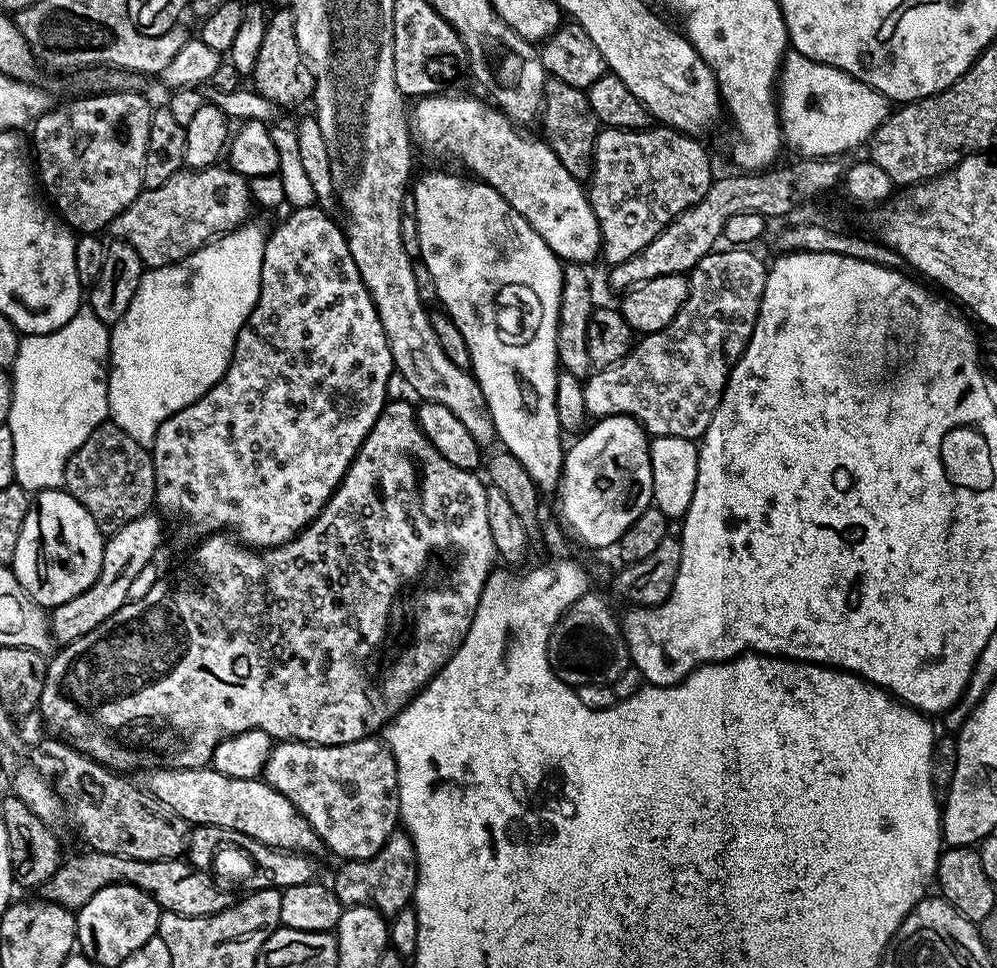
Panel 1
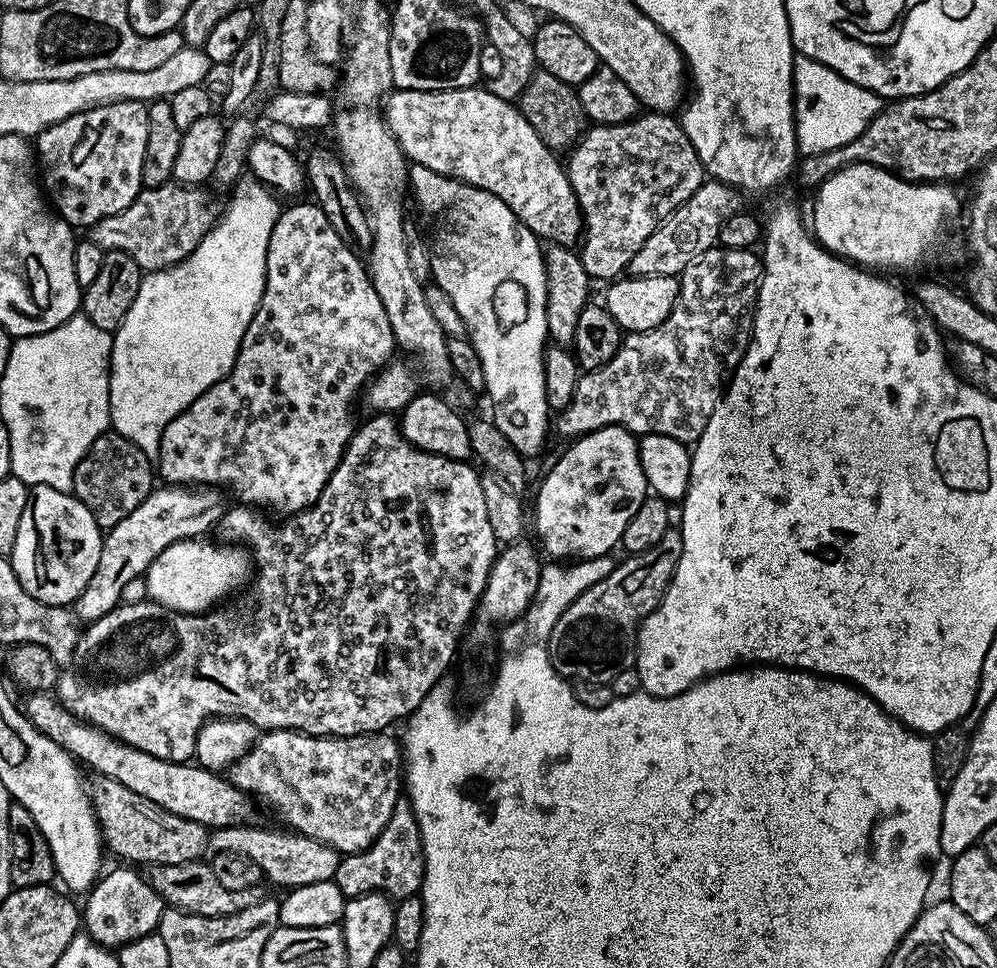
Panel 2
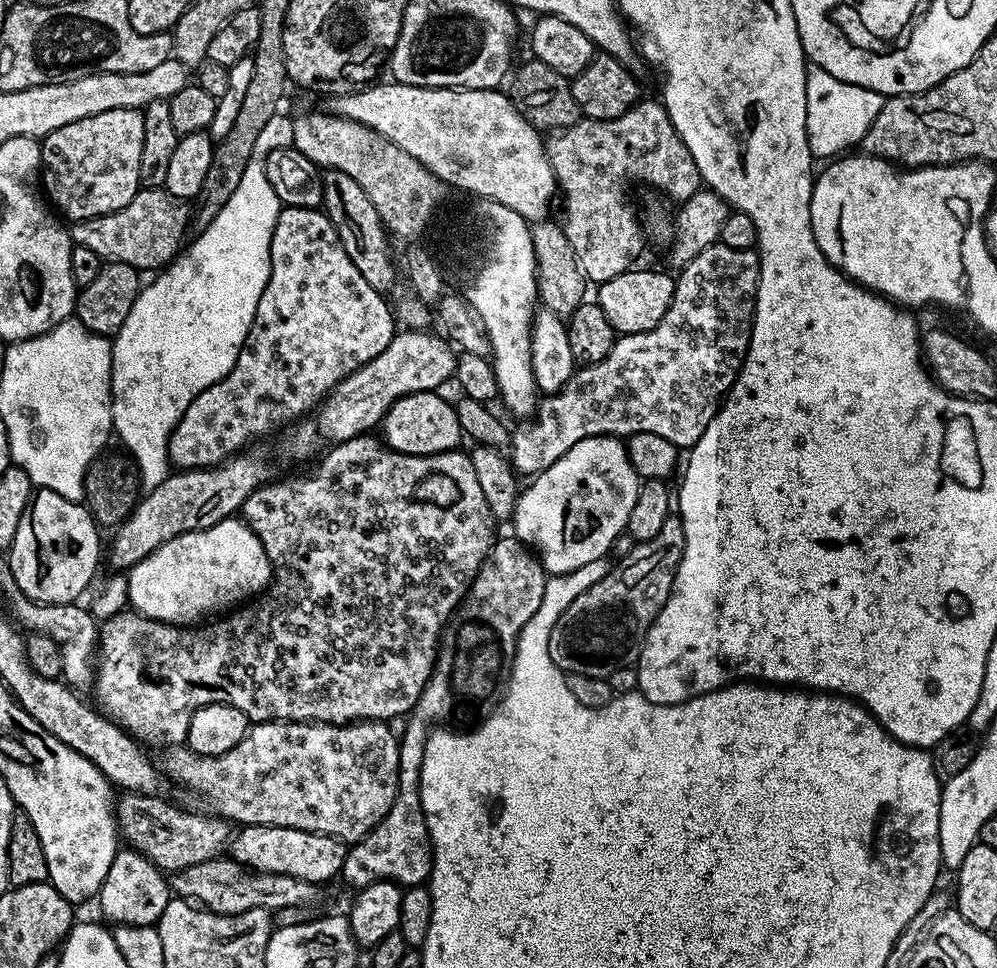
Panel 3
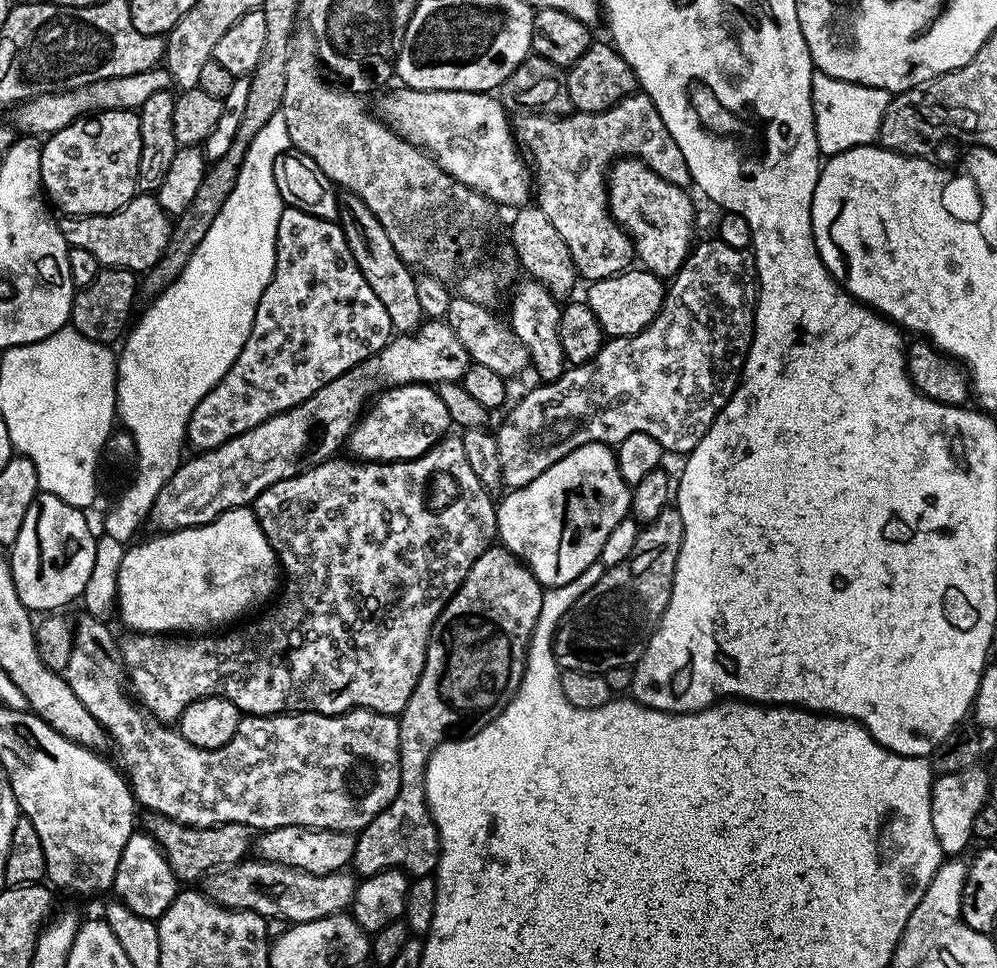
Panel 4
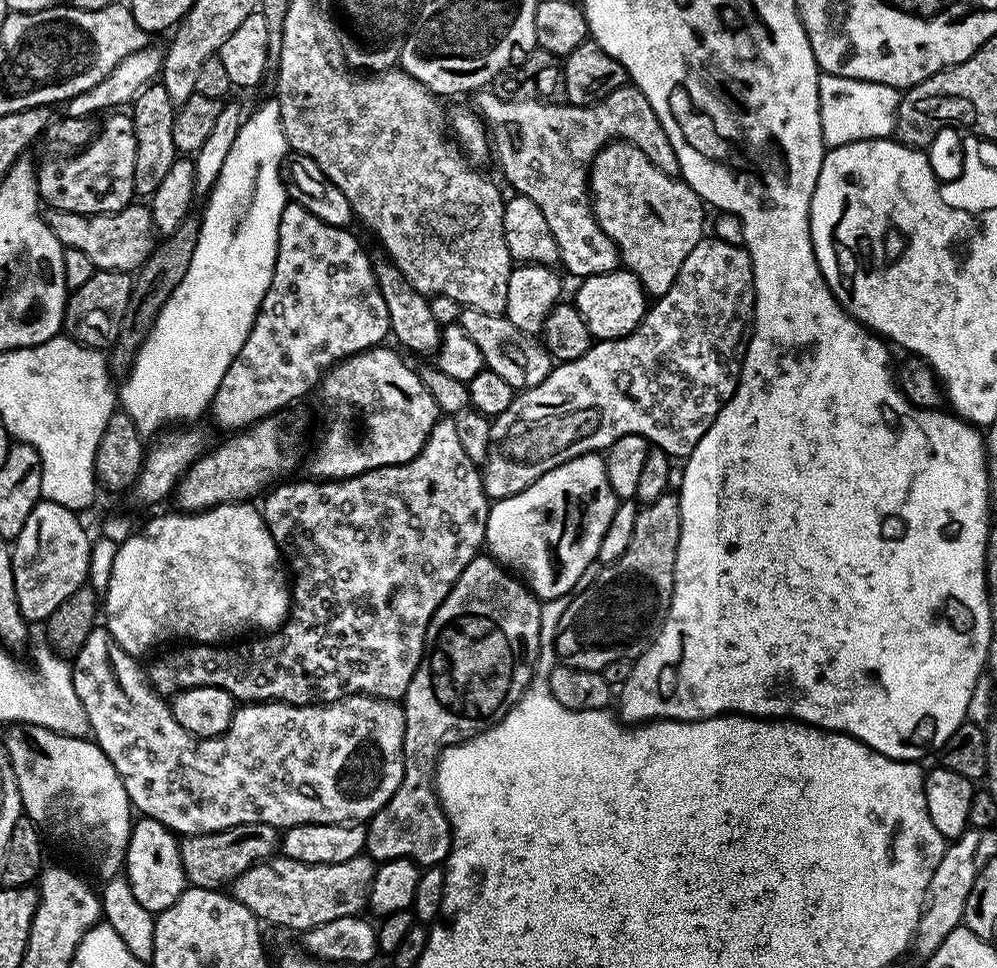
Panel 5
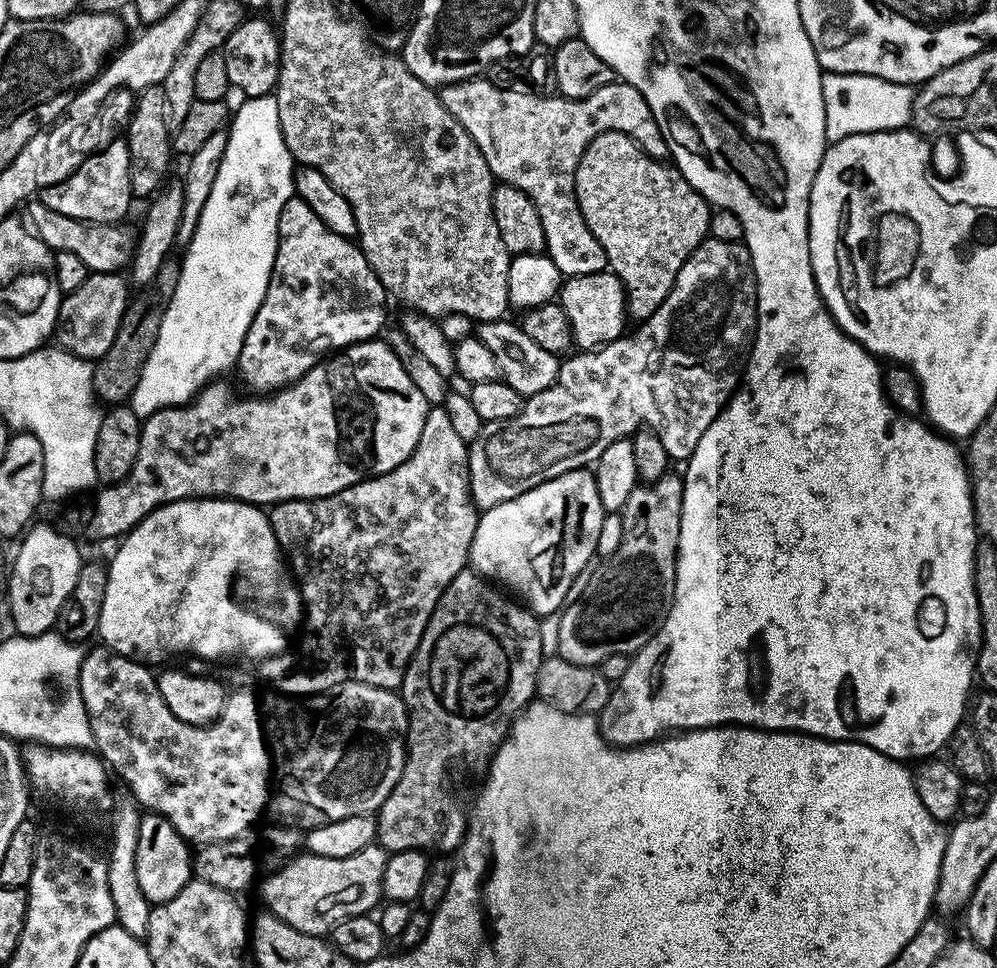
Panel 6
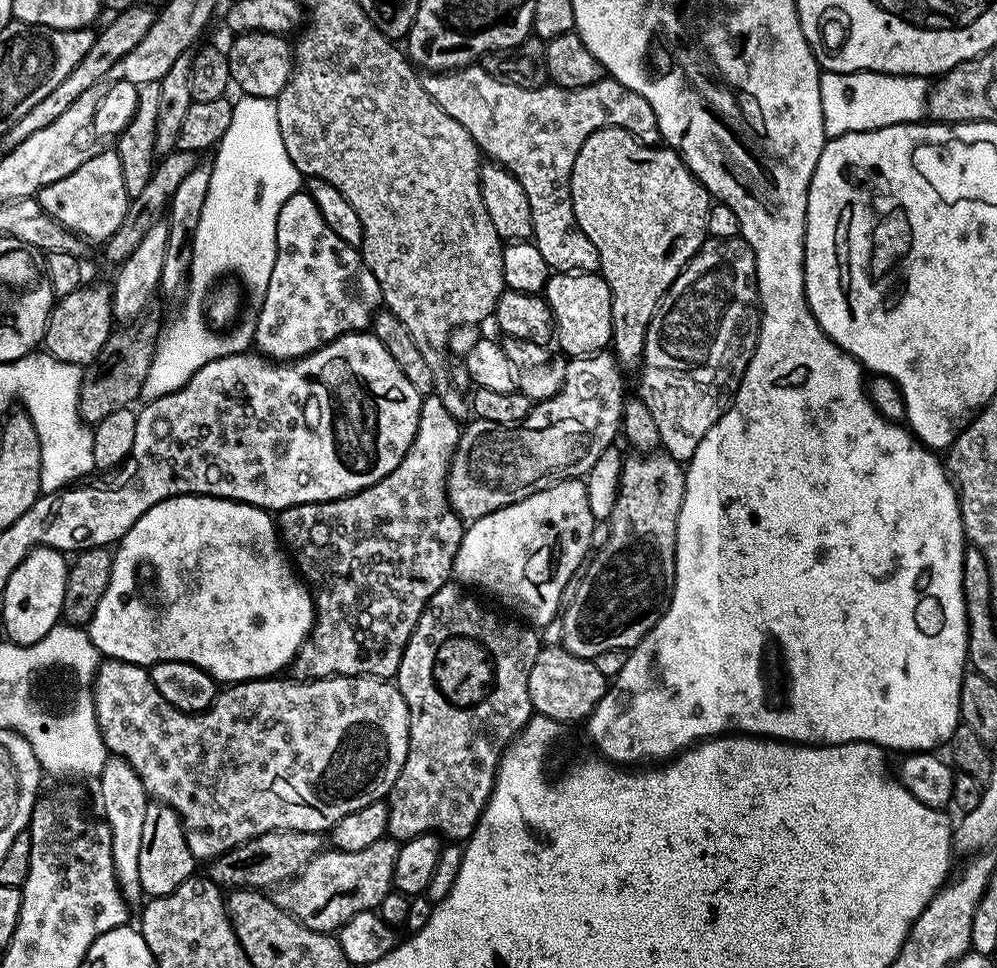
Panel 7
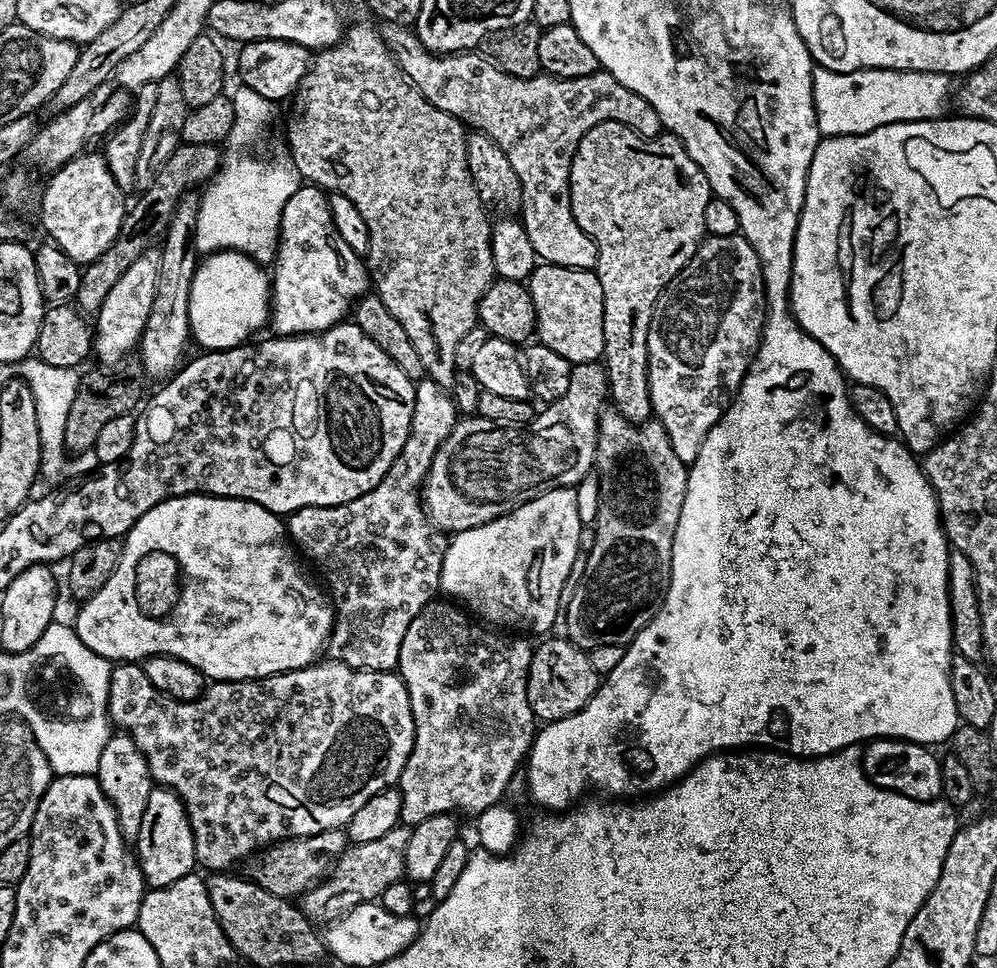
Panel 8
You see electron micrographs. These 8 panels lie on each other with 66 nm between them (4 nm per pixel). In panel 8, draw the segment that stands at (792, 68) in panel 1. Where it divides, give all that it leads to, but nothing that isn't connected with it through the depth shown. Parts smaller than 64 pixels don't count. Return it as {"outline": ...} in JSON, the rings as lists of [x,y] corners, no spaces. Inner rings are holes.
{"outline":[[[819,66],[812,69],[812,97],[816,107],[816,125],[820,131],[821,137],[830,136],[861,136],[878,126],[887,124],[900,124],[903,120],[934,120],[945,115],[944,107],[950,104],[950,88],[948,92],[949,77],[942,72],[895,72],[893,68],[859,68],[856,72],[835,72],[829,68]]]}

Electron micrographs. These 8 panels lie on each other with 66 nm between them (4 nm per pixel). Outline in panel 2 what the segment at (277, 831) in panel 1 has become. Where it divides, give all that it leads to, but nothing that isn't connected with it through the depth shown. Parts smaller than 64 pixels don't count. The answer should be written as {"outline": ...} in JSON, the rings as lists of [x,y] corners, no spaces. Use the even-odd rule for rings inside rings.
{"outline":[[[34,692],[27,699],[28,701],[23,701],[22,711],[28,717],[28,721],[38,730],[42,730],[42,734],[46,734],[46,738],[50,738],[50,742],[58,742],[58,746],[62,746],[62,750],[70,753],[73,760],[79,762],[85,769],[93,768],[93,773],[106,778],[114,778],[118,782],[122,782],[122,786],[134,790],[134,794],[142,794],[142,798],[150,798],[150,802],[158,802],[158,806],[170,810],[170,814],[190,818],[209,830],[231,828],[237,824],[245,823],[246,817],[244,815],[248,812],[250,797],[248,793],[236,787],[231,779],[224,777],[223,780],[220,777],[223,775],[201,768],[192,762],[175,764],[173,760],[154,758],[142,750],[124,744],[121,740],[116,740],[110,734],[106,734],[102,729],[96,728],[93,724],[80,720],[70,710],[66,710],[66,706],[60,703],[55,695],[46,692]]]}

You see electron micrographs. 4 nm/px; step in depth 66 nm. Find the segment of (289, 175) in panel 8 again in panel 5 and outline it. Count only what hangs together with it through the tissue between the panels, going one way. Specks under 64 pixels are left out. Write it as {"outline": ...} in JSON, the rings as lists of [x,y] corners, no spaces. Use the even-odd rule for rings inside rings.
{"outline":[[[268,98],[268,101],[253,116],[251,113],[245,119],[243,126],[238,130],[238,138],[234,138],[234,146],[230,146],[230,154],[226,154],[226,162],[222,166],[222,174],[216,179],[215,186],[212,187],[211,192],[206,197],[208,206],[204,212],[202,211],[198,246],[194,246],[194,258],[190,258],[190,270],[186,270],[186,278],[182,278],[182,282],[178,282],[178,286],[174,290],[174,294],[170,294],[166,306],[162,306],[162,310],[158,314],[158,318],[154,322],[150,334],[145,338],[142,346],[136,352],[132,367],[128,369],[126,375],[123,377],[123,380],[125,379],[124,385],[119,385],[119,407],[126,415],[130,416],[134,422],[134,426],[137,427],[137,430],[141,434],[147,434],[147,432],[156,434],[165,426],[172,426],[177,422],[199,421],[196,419],[203,412],[205,415],[206,409],[211,405],[214,394],[222,382],[222,374],[226,374],[226,370],[230,370],[230,362],[234,362],[238,350],[242,350],[242,346],[252,329],[252,324],[256,321],[256,309],[260,307],[262,298],[270,286],[270,278],[274,274],[274,262],[276,261],[276,251],[278,250],[278,222],[282,218],[282,210],[285,204],[289,203],[288,192],[284,188],[284,177],[282,175],[282,169],[289,152],[290,149],[286,142],[286,134],[282,130],[282,122],[280,121],[280,107],[275,98]]]}

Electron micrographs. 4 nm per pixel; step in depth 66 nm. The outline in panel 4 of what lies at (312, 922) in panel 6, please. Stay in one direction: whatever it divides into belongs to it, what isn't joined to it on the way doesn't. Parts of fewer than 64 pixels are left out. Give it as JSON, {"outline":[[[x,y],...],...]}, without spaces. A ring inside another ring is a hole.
{"outline":[[[245,858],[229,868],[218,868],[202,881],[204,895],[218,906],[243,912],[256,912],[265,918],[282,919],[292,924],[314,922],[318,918],[347,913],[356,893],[357,877],[351,871],[306,874],[290,866],[259,858]]]}

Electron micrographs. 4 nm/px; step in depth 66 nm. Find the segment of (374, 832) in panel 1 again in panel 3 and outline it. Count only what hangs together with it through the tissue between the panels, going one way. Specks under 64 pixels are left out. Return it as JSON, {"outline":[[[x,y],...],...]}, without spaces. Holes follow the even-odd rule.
{"outline":[[[361,720],[350,724],[293,724],[291,722],[256,722],[249,727],[248,732],[226,754],[221,756],[199,756],[187,746],[172,746],[167,749],[162,763],[162,772],[176,784],[181,784],[184,788],[189,788],[196,796],[201,796],[209,804],[211,811],[215,815],[240,826],[250,824],[269,824],[270,826],[290,826],[298,830],[307,832],[317,832],[327,836],[337,836],[339,840],[345,842],[355,842],[361,840],[370,829],[373,828],[390,810],[390,806],[396,797],[396,787],[398,786],[398,754],[400,745],[397,733],[391,732],[387,723],[378,720]]]}

